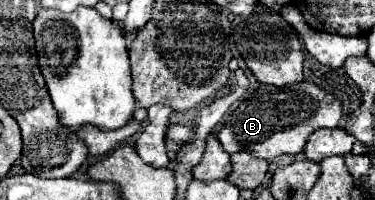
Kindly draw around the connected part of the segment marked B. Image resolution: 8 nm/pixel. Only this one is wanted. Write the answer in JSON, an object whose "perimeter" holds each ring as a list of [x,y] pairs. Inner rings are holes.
{"perimeter":[[[300,82],[296,86],[268,86],[268,84],[260,84],[260,88],[256,92],[252,92],[246,100],[240,102],[240,106],[230,114],[230,118],[224,122],[224,126],[218,132],[218,140],[222,144],[222,148],[228,154],[234,152],[248,152],[256,158],[264,158],[268,162],[272,162],[276,156],[288,154],[288,156],[296,156],[302,152],[308,136],[318,130],[318,128],[336,128],[338,122],[342,118],[342,104],[338,98],[334,98],[330,92],[320,90],[316,84],[312,82]]]}

